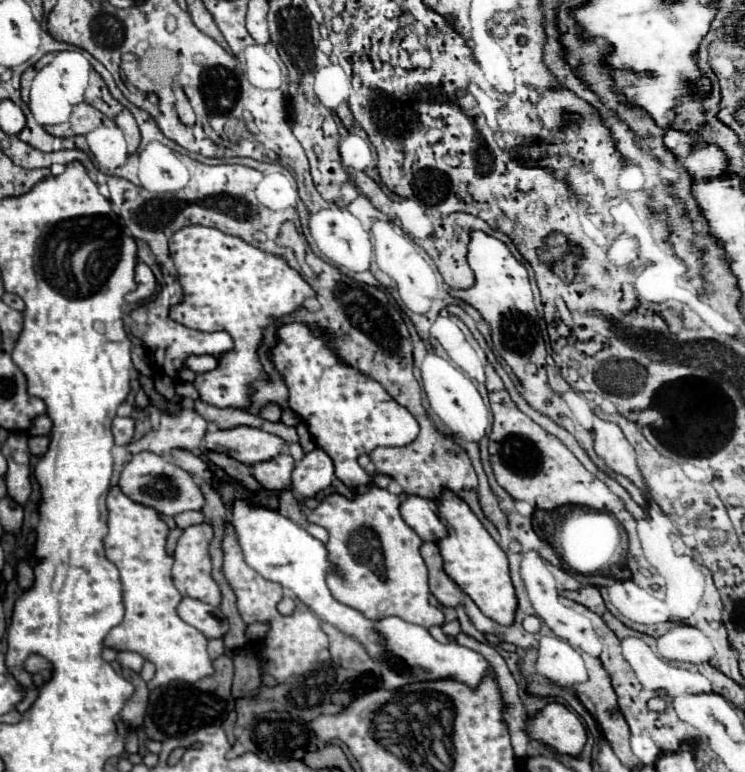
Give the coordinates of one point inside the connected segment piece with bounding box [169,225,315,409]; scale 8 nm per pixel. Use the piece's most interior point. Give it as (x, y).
(227, 284)

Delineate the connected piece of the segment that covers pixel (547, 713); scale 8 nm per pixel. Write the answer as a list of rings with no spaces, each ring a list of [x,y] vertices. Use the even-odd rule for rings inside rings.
[[[559,703],[547,705],[535,719],[529,719],[527,735],[541,745],[551,745],[559,753],[569,755],[579,755],[587,741],[581,719]]]

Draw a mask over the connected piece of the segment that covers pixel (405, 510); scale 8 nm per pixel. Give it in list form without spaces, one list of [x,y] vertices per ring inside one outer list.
[[[407,495],[401,501],[401,517],[405,519],[405,523],[423,539],[423,541],[439,541],[441,537],[445,537],[447,529],[445,525],[439,521],[433,503],[425,497],[417,497],[417,495]]]

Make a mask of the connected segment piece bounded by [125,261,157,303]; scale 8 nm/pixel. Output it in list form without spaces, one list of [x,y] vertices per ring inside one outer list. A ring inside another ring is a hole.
[[[137,261],[137,267],[135,267],[135,281],[137,281],[137,289],[131,291],[131,293],[125,297],[127,303],[141,303],[141,301],[147,301],[147,299],[155,293],[155,287],[157,287],[155,275],[151,273],[151,269],[149,269],[143,261]]]

